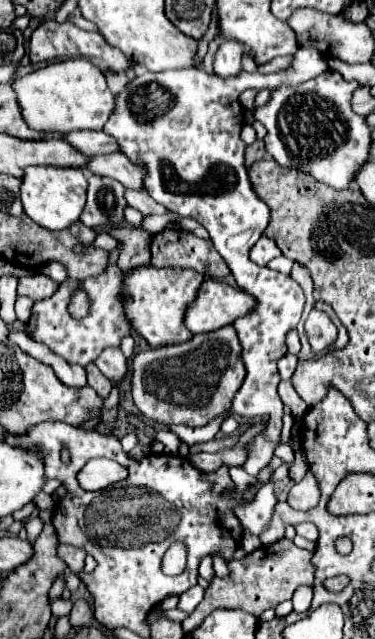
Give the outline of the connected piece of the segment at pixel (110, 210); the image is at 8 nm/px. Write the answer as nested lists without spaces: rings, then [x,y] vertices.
[[[88,174],[88,200],[80,214],[80,220],[86,226],[118,226],[122,222],[124,206],[124,186],[120,182]]]

